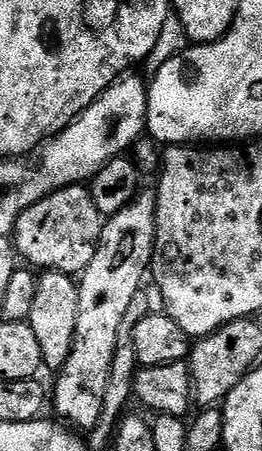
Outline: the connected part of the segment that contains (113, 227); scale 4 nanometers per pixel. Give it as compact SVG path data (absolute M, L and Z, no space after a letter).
M140 191L136 193L135 198L127 204L124 209L117 211L117 215L106 218L103 230L101 231L101 239L97 243L97 247L93 251L93 259L89 259L89 267L85 267L81 276L78 278L79 298L77 299L77 331L73 335L73 351L69 351L69 359L65 359L63 366L57 371L59 377L55 381L55 389L53 385L53 409L55 405L54 416L60 422L66 423L72 430L83 431L79 429L95 429L99 425L99 420L103 417L103 404L107 401L107 380L111 377L111 364L115 361L115 348L119 345L119 332L123 329L123 320L127 317L127 312L131 309L131 304L135 301L135 296L140 296L141 290L144 288L145 280L151 268L151 256L155 250L155 193L149 191Z

